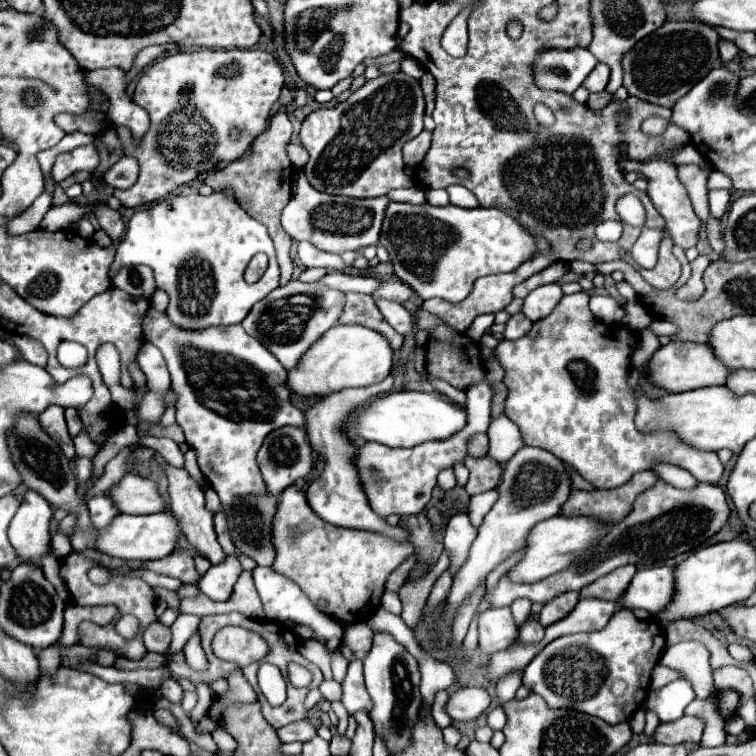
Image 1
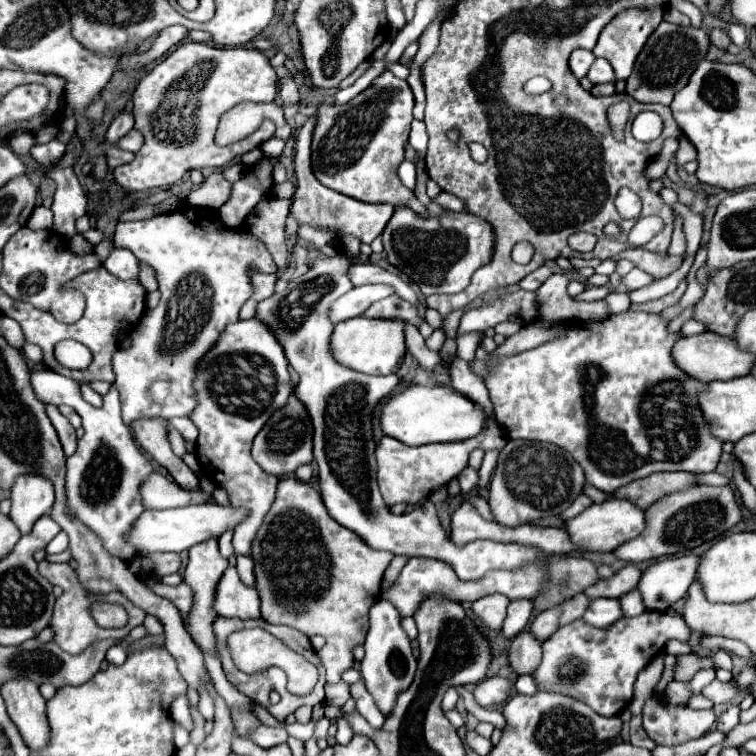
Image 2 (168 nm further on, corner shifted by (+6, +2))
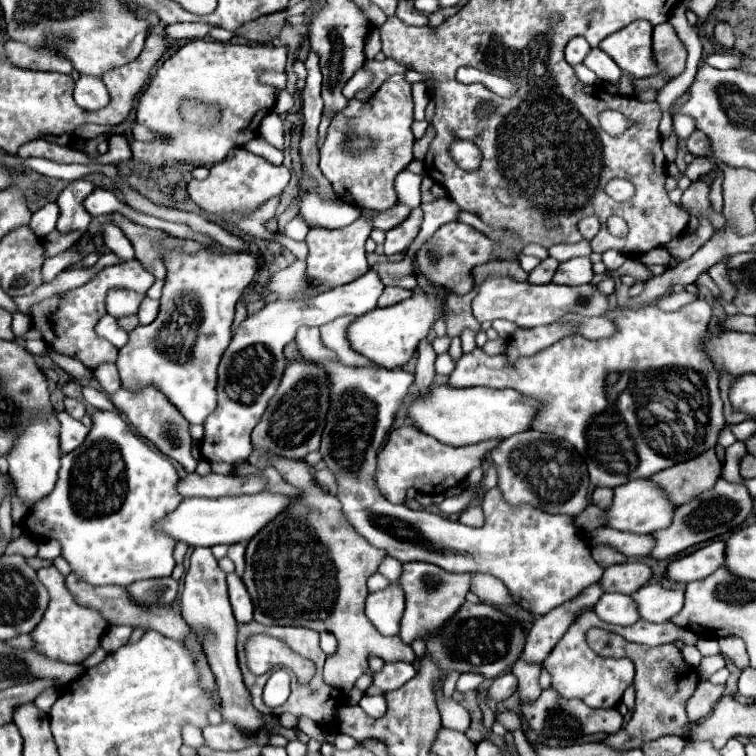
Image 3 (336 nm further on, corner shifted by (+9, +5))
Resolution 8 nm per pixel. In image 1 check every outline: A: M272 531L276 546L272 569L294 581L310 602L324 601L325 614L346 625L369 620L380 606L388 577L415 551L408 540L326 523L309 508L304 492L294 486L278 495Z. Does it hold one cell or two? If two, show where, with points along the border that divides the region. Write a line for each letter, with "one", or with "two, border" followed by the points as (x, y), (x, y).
A: one

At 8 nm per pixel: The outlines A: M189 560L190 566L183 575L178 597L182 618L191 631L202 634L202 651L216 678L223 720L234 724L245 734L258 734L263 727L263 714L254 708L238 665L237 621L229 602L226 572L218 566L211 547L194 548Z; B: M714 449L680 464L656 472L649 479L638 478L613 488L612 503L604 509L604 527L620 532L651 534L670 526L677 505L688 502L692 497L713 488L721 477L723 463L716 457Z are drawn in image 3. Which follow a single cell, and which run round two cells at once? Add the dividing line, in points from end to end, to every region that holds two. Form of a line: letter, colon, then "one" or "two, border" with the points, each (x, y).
A: one
B: two, border (648, 479), (653, 481), (667, 498), (676, 505)

